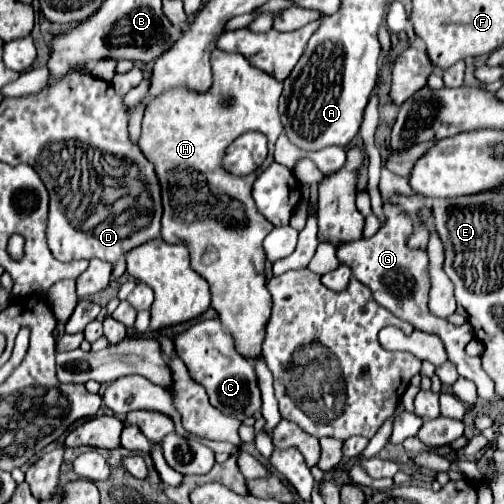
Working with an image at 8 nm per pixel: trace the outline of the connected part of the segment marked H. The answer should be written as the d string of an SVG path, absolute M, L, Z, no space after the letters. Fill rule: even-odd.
M214 50L210 62L214 74L212 92L196 96L194 92L178 88L176 92L166 92L152 100L144 112L138 146L154 164L160 182L164 206L162 238L168 244L188 246L192 268L210 284L212 308L218 312L228 332L232 332L238 352L252 358L260 356L264 318L268 320L268 312L272 310L272 298L266 290L266 254L262 242L274 230L272 222L268 222L254 204L252 184L260 172L274 162L274 142L282 134L278 114L282 82L250 66L238 52ZM250 130L266 134L270 148L268 158L256 174L226 174L228 178L224 178L224 174L220 174L224 150L240 134Z

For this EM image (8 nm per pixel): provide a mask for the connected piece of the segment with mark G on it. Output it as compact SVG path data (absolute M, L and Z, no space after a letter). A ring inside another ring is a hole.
M384 204L384 216L386 216L386 222L380 226L380 230L374 236L352 240L352 242L340 242L336 248L338 260L352 268L352 274L372 290L374 300L380 306L388 308L400 320L410 322L416 330L436 334L438 338L442 338L448 360L452 360L456 364L460 376L464 376L476 384L480 398L500 400L500 396L496 398L494 382L488 378L488 374L480 366L480 358L470 358L464 352L464 346L474 338L472 328L468 324L454 326L448 320L438 318L428 310L428 292L430 292L428 252L422 248L410 248L406 244L410 234L414 232L412 218L404 210L400 210L392 204Z

